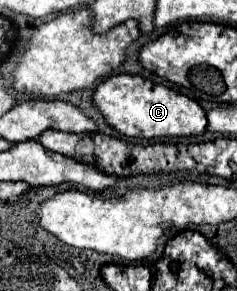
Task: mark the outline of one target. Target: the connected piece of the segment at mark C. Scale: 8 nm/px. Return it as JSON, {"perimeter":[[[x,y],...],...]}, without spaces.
{"perimeter":[[[113,74],[97,86],[91,100],[105,118],[107,126],[129,138],[153,140],[165,136],[197,136],[203,134],[207,126],[205,112],[195,100],[167,86],[153,84],[151,80],[145,80],[141,76]]]}

